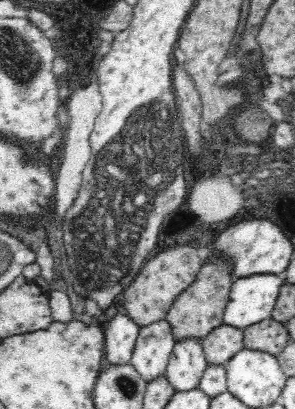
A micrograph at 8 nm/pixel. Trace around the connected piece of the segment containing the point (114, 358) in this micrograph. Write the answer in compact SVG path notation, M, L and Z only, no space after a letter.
M124 313L105 325L105 357L110 365L130 363L140 328Z

